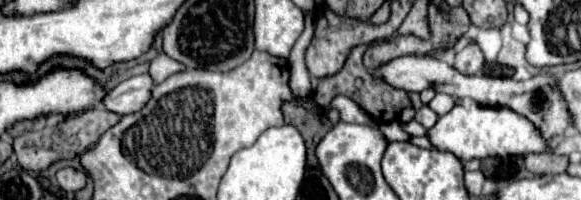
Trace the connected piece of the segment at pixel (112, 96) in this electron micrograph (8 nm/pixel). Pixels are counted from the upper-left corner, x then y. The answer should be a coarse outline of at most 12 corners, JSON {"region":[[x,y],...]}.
{"region":[[151,76],[119,82],[101,104],[125,116],[145,106],[153,88]]}

